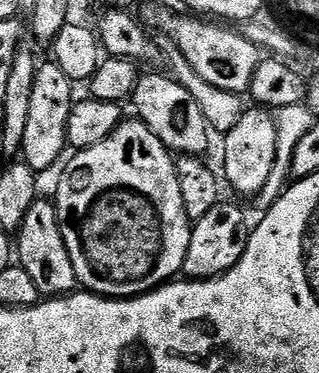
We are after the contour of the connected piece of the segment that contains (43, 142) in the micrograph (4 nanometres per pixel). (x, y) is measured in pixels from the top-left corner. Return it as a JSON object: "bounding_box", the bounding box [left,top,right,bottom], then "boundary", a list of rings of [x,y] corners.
{"bounding_box":[19,62,74,174],"boundary":[[[48,62],[34,72],[29,113],[22,117],[24,130],[22,130],[19,151],[22,153],[23,163],[37,174],[43,174],[47,168],[54,167],[56,163],[59,165],[65,155],[64,148],[66,149],[68,141],[68,119],[74,103],[72,88],[74,88],[73,81],[69,80],[66,74],[62,74],[62,70],[55,62]]]}

